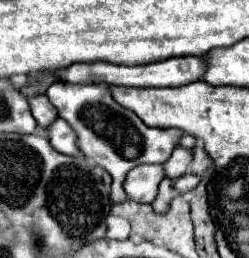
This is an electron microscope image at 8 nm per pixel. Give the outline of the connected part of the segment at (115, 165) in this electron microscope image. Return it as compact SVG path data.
M54 81L48 91L46 91L50 103L56 107L58 117L62 117L76 133L78 137L78 149L92 159L96 165L104 167L110 175L112 175L112 193L110 199L114 203L126 201L126 193L122 189L122 183L128 175L128 171L136 165L142 163L164 163L182 131L178 129L156 129L156 127L146 127L136 113L124 109L122 105L118 105L110 91L106 89L106 85L94 85L94 83L62 83L62 81Z

